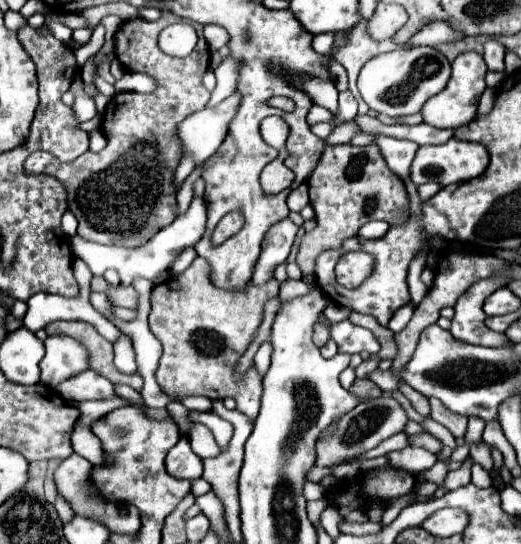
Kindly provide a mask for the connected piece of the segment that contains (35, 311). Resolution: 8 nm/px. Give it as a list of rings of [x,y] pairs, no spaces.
[[[80,258],[74,260],[72,268],[75,279],[79,279],[79,295],[76,296],[76,298],[62,298],[62,296],[44,294],[44,292],[34,294],[34,296],[28,300],[28,312],[26,312],[26,316],[24,316],[24,320],[22,320],[24,326],[26,326],[28,330],[32,330],[32,332],[38,332],[38,330],[46,328],[46,324],[52,324],[52,322],[56,322],[56,320],[84,320],[84,322],[94,324],[94,328],[98,328],[98,332],[100,332],[102,336],[106,336],[106,340],[116,342],[116,340],[122,336],[122,332],[120,332],[114,324],[110,324],[102,314],[98,314],[98,312],[94,310],[94,306],[90,304],[91,271],[88,270],[88,266]]]

